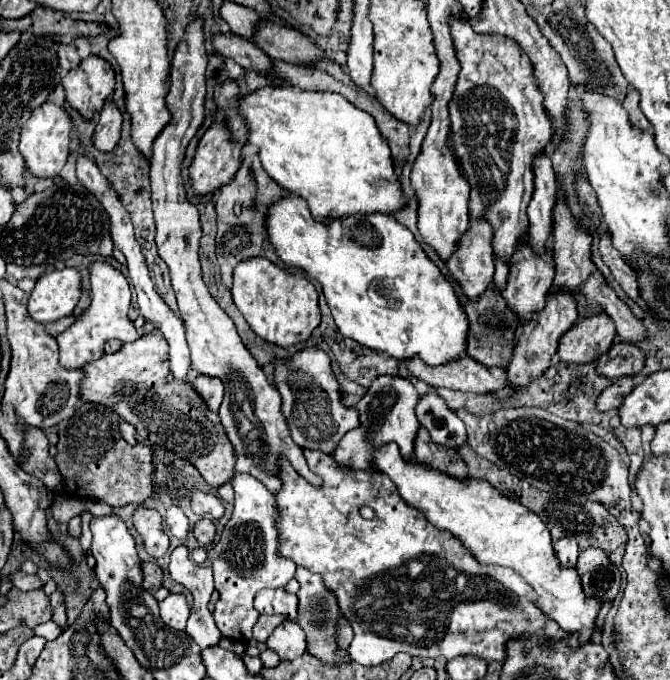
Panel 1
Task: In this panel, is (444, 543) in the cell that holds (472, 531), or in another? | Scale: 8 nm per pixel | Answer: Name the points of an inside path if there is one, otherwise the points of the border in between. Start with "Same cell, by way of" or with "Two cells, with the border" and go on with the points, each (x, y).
Two cells, with the border (408, 503), (422, 510), (426, 514), (427, 519), (437, 529), (449, 532), (453, 537), (459, 539), (463, 547), (481, 565), (498, 565), (512, 569)

